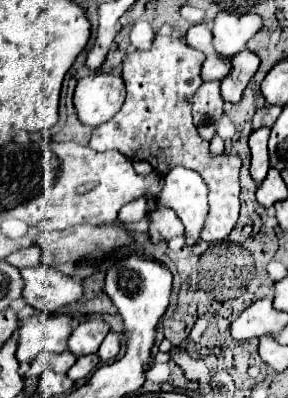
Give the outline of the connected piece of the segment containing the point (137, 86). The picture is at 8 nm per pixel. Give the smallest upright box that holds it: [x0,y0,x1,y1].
[89,36,239,242]

